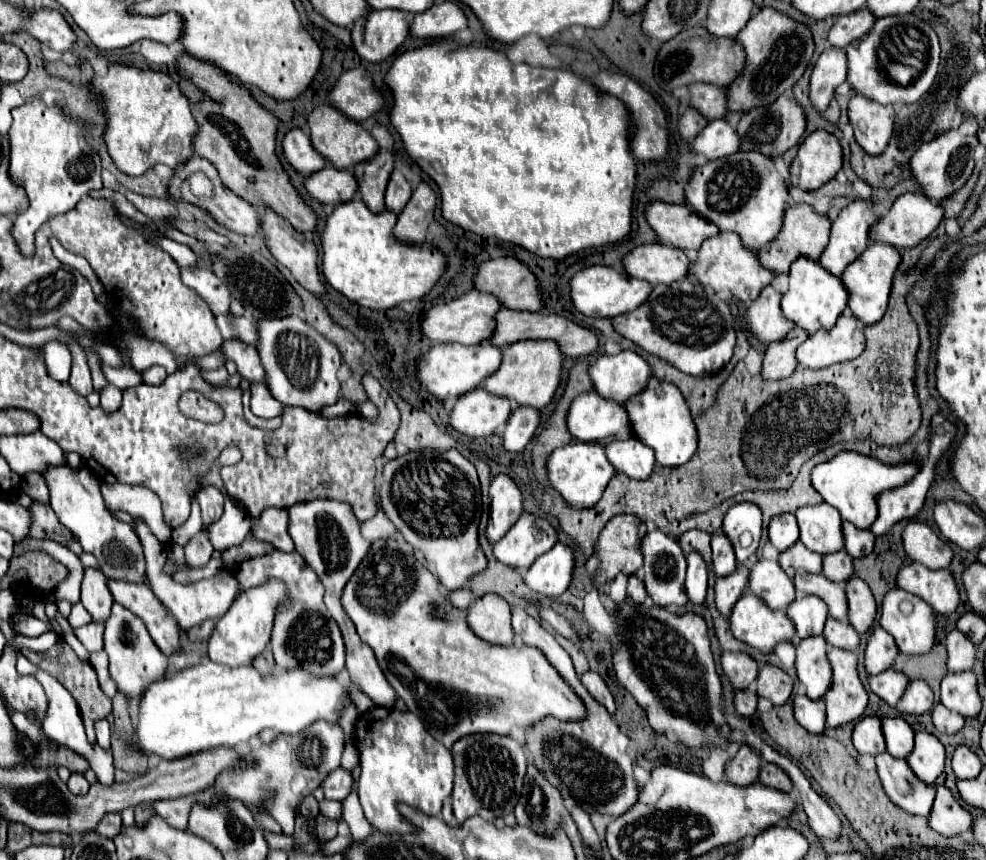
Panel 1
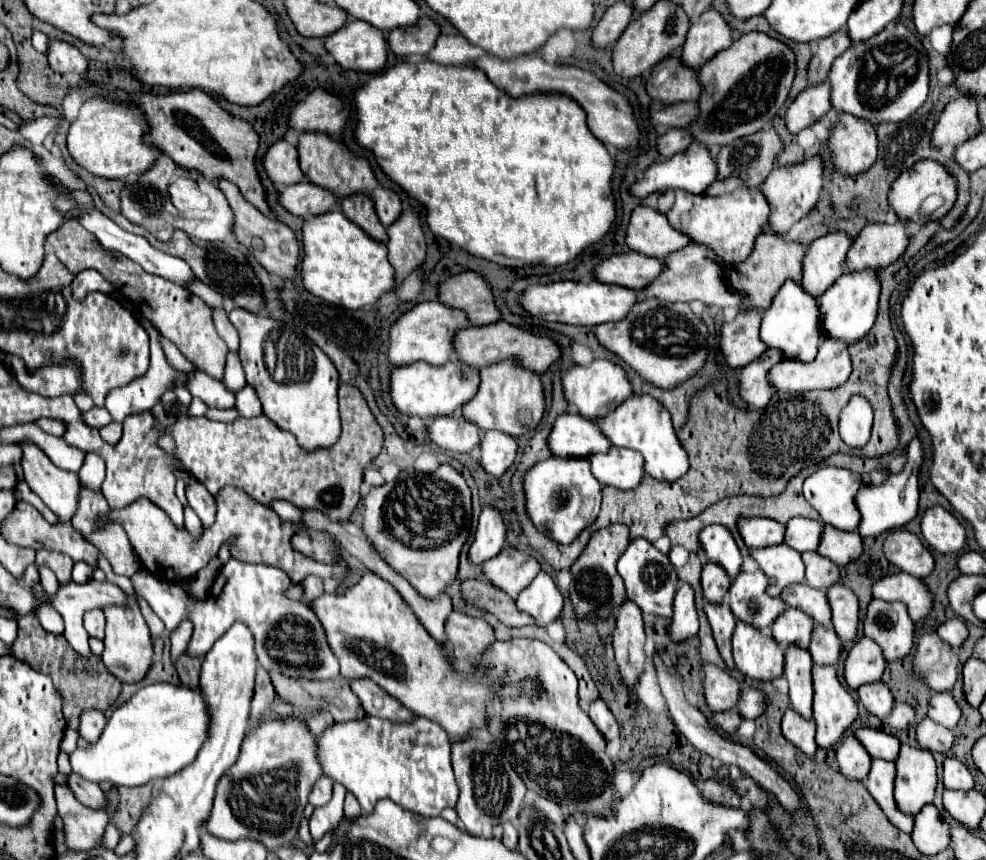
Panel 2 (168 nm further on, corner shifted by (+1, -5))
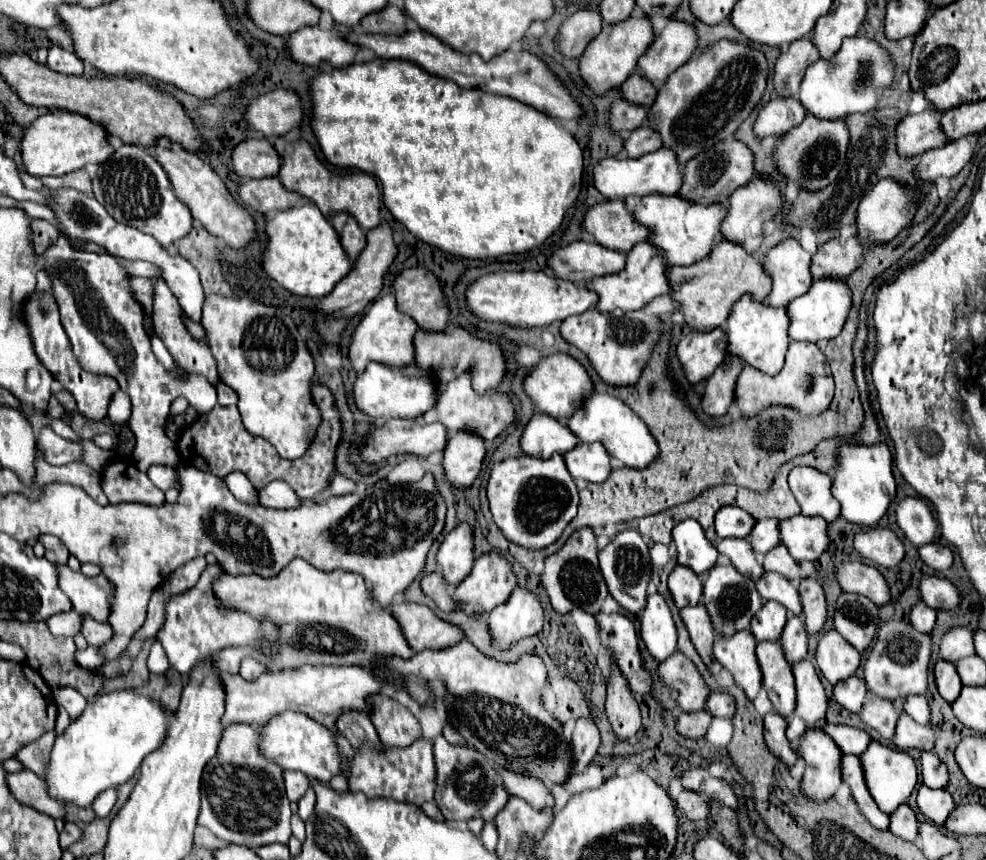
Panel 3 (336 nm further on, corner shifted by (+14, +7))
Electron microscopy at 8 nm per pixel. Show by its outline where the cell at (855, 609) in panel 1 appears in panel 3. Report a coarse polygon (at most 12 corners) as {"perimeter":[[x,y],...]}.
{"perimeter":[[815,578],[799,584],[807,634],[823,628],[827,608]]}

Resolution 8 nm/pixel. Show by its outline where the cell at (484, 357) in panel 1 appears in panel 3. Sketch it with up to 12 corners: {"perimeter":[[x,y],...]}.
{"perimeter":[[369,364],[353,384],[369,418],[419,418],[437,386],[413,366]]}

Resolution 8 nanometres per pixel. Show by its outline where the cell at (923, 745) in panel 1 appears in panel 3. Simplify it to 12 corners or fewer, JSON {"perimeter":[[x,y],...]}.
{"perimeter":[[871,742],[859,756],[881,812],[911,796],[917,766],[907,752]]}

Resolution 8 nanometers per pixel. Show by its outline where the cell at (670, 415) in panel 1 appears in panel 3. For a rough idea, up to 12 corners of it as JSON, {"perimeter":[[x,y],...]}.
{"perimeter":[[589,394],[567,428],[613,460],[645,468],[659,454],[645,422],[611,394]]}

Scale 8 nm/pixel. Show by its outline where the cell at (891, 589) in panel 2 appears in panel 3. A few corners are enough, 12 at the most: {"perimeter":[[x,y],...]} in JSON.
{"perimeter":[[841,562],[835,580],[843,592],[889,602],[889,586],[873,566]]}

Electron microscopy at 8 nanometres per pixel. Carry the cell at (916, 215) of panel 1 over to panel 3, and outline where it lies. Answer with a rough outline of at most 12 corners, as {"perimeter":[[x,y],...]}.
{"perimeter":[[851,236],[833,238],[811,260],[813,280],[847,278],[863,258]]}

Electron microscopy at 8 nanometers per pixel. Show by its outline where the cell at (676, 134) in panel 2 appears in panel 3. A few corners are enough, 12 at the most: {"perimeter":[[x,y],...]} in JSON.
{"perimeter":[[649,126],[633,130],[623,142],[629,158],[661,148],[661,136]]}

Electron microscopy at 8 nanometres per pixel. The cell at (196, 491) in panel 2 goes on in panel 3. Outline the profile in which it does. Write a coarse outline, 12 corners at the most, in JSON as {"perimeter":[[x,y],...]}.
{"perimeter":[[149,466],[147,476],[165,492],[175,486],[177,472],[171,466]]}

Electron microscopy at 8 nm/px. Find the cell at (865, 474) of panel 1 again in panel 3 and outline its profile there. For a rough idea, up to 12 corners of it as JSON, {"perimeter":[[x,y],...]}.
{"perimeter":[[795,468],[789,486],[803,516],[833,522],[839,502],[831,478],[815,468]]}

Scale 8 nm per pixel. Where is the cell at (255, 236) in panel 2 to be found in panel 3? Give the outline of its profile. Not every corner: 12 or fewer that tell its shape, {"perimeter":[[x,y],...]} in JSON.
{"perimeter":[[157,138],[153,158],[175,196],[231,248],[255,222],[195,152]]}

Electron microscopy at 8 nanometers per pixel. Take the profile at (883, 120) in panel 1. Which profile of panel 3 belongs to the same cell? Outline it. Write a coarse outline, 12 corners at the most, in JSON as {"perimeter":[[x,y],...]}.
{"perimeter":[[807,114],[781,136],[773,164],[817,192],[845,162],[845,120]]}

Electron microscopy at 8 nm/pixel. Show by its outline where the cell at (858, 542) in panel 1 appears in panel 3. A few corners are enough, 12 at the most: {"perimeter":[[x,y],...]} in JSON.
{"perimeter":[[793,516],[779,524],[795,560],[815,562],[827,548],[827,522]]}

